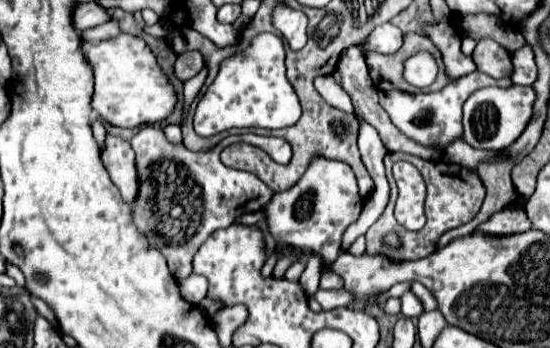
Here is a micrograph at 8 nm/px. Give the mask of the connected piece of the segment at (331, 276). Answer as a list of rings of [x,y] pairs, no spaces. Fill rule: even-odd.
[[[325,273],[321,277],[321,289],[341,289],[341,287],[344,287],[344,281],[335,273]]]

